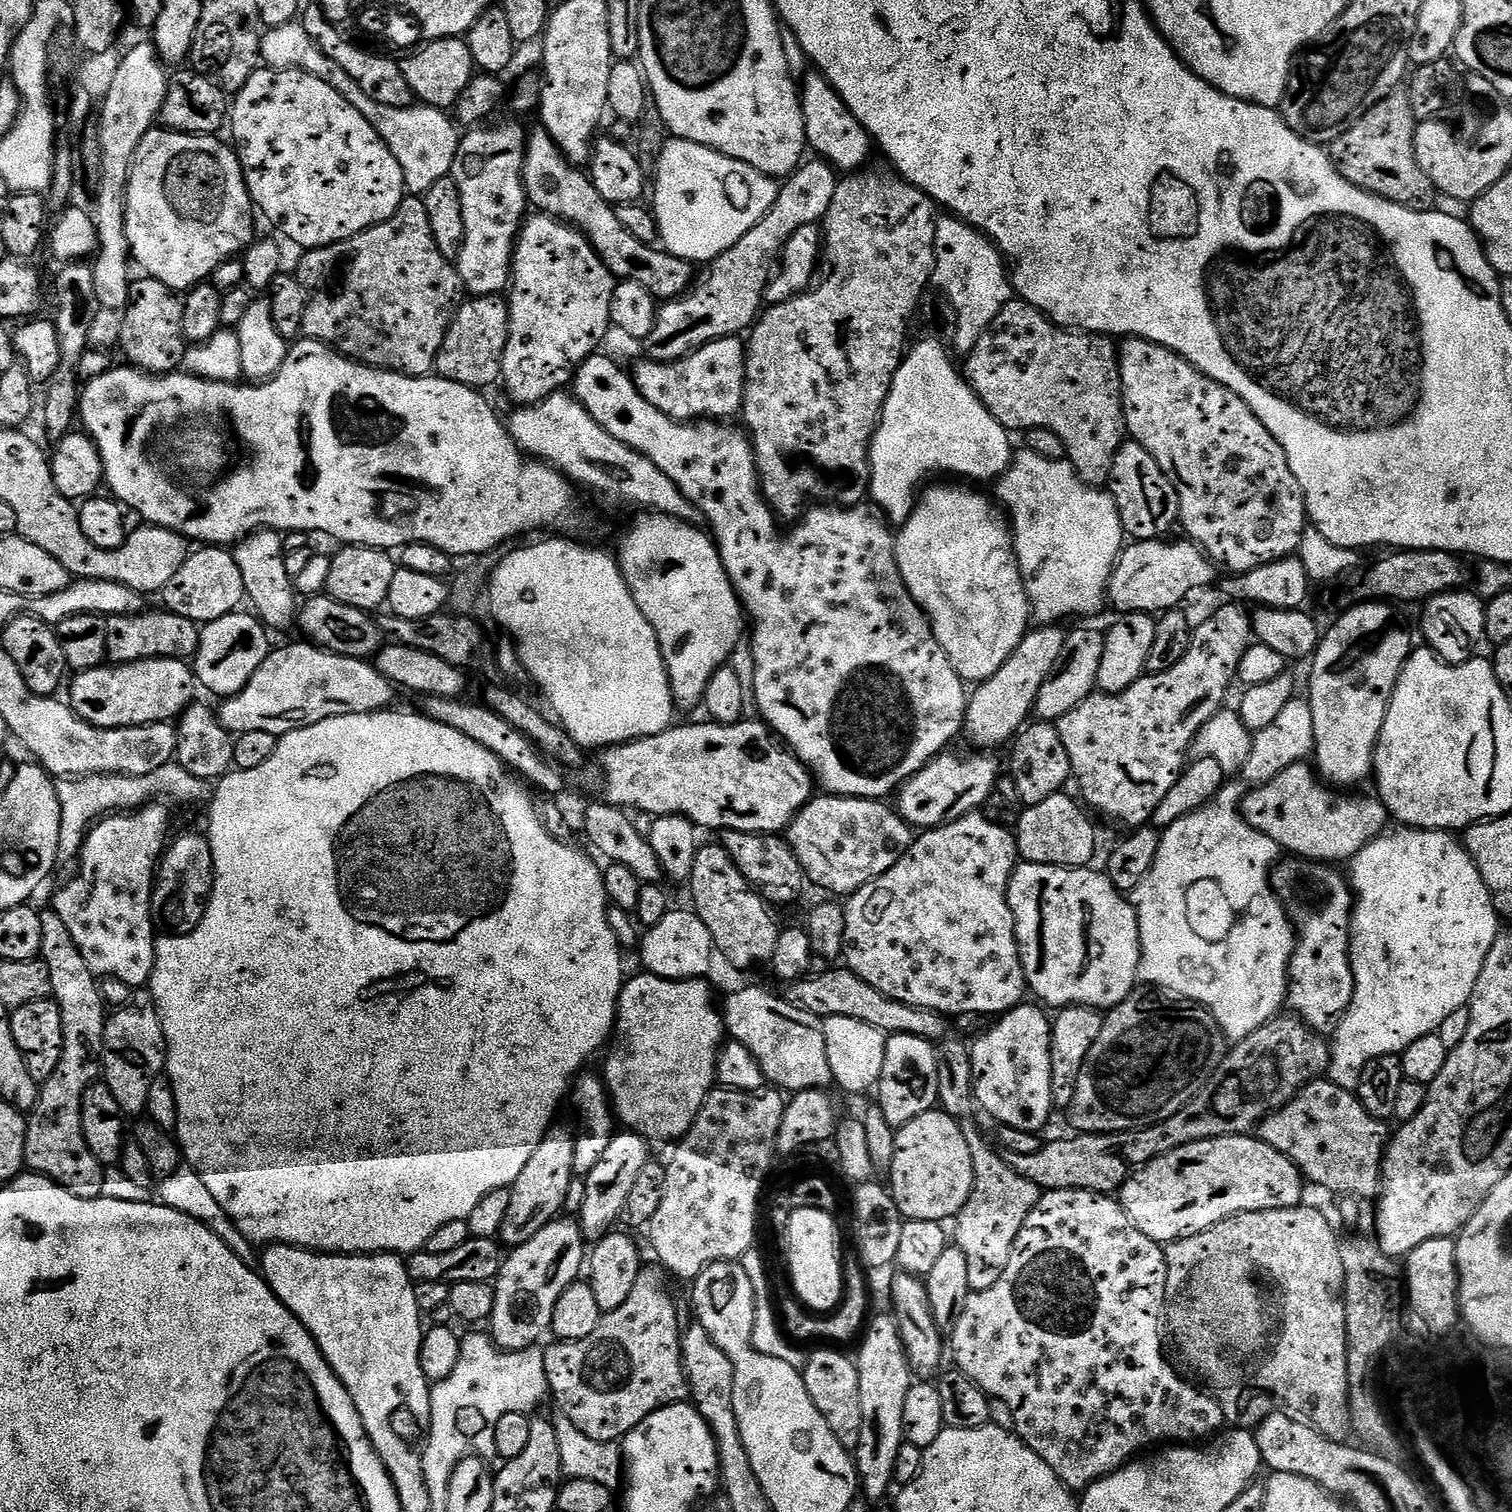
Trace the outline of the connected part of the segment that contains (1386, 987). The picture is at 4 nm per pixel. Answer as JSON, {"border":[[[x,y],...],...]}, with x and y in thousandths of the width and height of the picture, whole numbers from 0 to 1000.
{"border":[[[931,546],[925,548],[927,550],[919,550],[917,552],[907,556],[899,565],[894,567],[893,573],[893,587],[896,593],[894,599],[894,620],[892,624],[893,639],[896,644],[896,660],[894,665],[889,669],[886,678],[880,685],[880,703],[877,710],[878,714],[881,716],[892,721],[896,721],[899,715],[899,708],[909,700],[928,697],[936,688],[941,685],[952,683],[954,675],[962,668],[969,666],[974,660],[974,655],[978,649],[978,644],[980,644],[980,639],[983,636],[983,631],[985,631],[985,626],[988,626],[991,618],[989,608],[991,604],[987,599],[987,591],[985,590],[983,583],[980,583],[980,578],[978,578],[978,573],[968,562],[968,558],[963,556],[958,549],[942,549],[941,548],[933,548]]]}

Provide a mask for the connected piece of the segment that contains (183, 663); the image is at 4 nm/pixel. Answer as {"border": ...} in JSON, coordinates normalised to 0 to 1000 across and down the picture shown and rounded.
{"border":[[[89,437],[85,439],[74,439],[51,444],[47,448],[48,456],[44,460],[44,465],[50,472],[63,481],[85,481],[96,479],[108,479],[116,477],[130,462],[131,450],[128,440],[124,437]]]}

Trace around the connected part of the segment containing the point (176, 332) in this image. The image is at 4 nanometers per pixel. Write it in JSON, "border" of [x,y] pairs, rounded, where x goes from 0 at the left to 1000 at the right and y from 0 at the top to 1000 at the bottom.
{"border":[[[100,184],[95,185],[88,185],[85,189],[86,198],[83,205],[83,210],[81,212],[81,221],[78,228],[79,232],[82,232],[82,235],[85,241],[93,244],[93,246],[101,249],[108,249],[116,246],[122,240],[122,231],[123,226],[120,218],[120,205],[122,204],[121,198],[112,189]]]}

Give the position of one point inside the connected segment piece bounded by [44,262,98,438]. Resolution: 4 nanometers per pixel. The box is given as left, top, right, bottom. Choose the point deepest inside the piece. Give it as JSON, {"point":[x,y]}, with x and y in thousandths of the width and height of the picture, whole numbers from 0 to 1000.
{"point":[50,187]}

